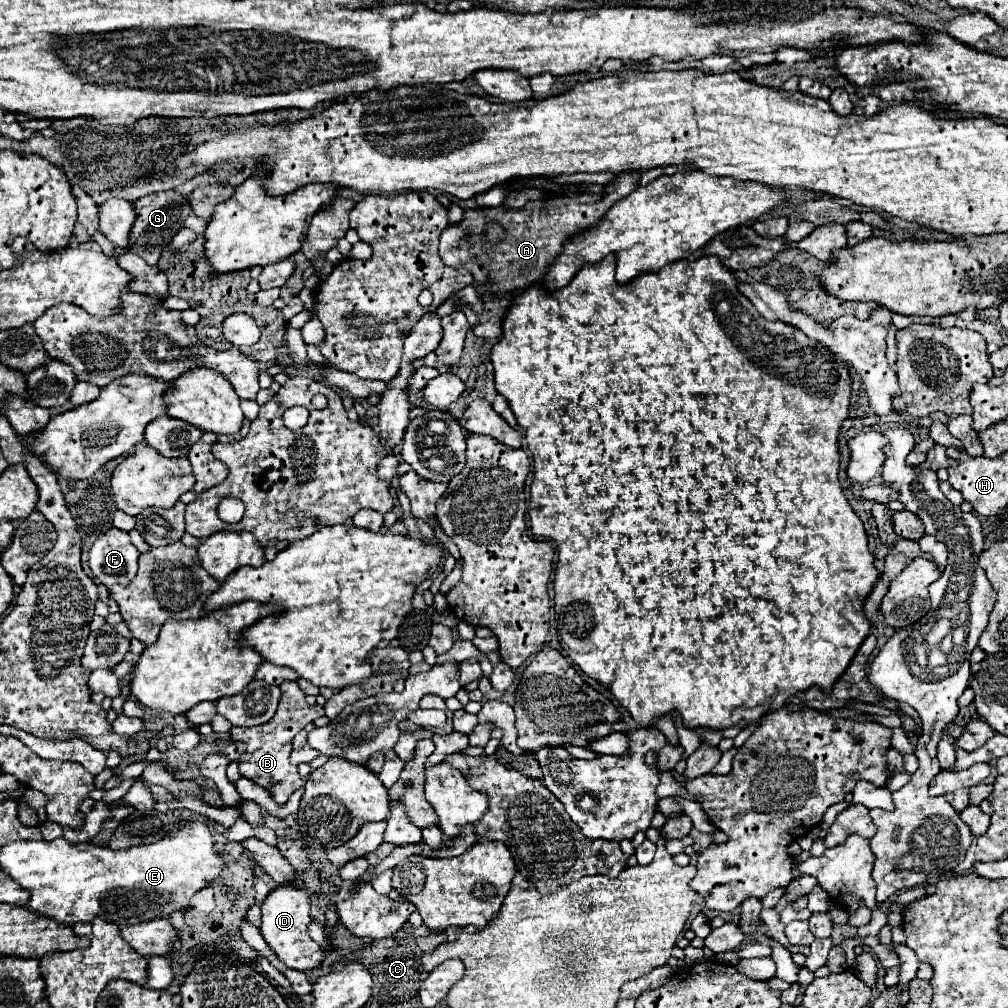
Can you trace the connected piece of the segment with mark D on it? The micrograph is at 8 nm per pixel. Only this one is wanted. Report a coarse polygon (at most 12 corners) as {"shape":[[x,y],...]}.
{"shape":[[279,886],[261,906],[261,934],[301,972],[323,964],[307,926],[309,894]]}

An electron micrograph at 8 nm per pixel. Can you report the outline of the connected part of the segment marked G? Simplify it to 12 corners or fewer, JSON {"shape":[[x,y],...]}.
{"shape":[[177,190],[135,202],[131,252],[157,264],[193,212]]}

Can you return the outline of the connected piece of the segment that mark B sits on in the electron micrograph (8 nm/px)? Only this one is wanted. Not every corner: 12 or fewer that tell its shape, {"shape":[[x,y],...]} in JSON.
{"shape":[[283,682],[273,720],[233,728],[245,742],[241,776],[285,806],[305,780],[289,762],[293,738],[325,716],[297,682]]}

